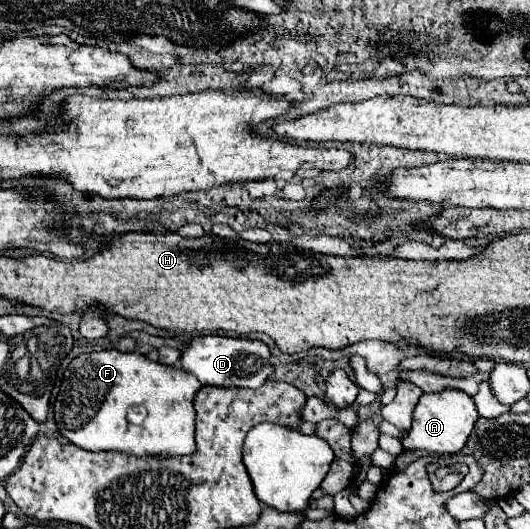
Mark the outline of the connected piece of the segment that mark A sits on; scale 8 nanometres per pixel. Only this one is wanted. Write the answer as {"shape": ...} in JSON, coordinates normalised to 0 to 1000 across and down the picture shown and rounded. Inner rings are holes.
{"shape":[[[834,737],[826,745],[796,745],[777,786],[777,809],[758,832],[762,851],[804,851],[815,858],[860,858],[875,847],[894,798],[902,794],[898,767],[887,749],[868,737]]]}

